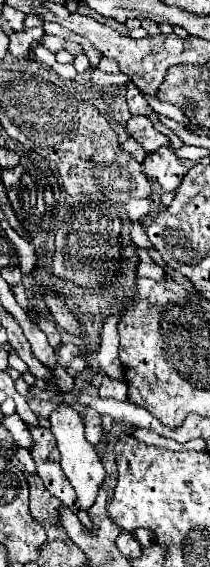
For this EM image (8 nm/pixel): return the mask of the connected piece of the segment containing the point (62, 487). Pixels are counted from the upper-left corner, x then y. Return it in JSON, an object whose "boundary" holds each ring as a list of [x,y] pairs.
{"boundary":[[[30,428],[30,434],[34,438],[34,446],[30,448],[32,458],[36,462],[36,472],[42,478],[44,486],[72,512],[76,512],[76,516],[80,518],[80,522],[94,530],[94,522],[90,520],[90,516],[86,512],[82,512],[78,508],[78,500],[74,496],[74,488],[70,486],[70,482],[66,480],[62,468],[60,468],[60,452],[56,448],[56,440],[52,436],[50,430],[46,428]]]}

